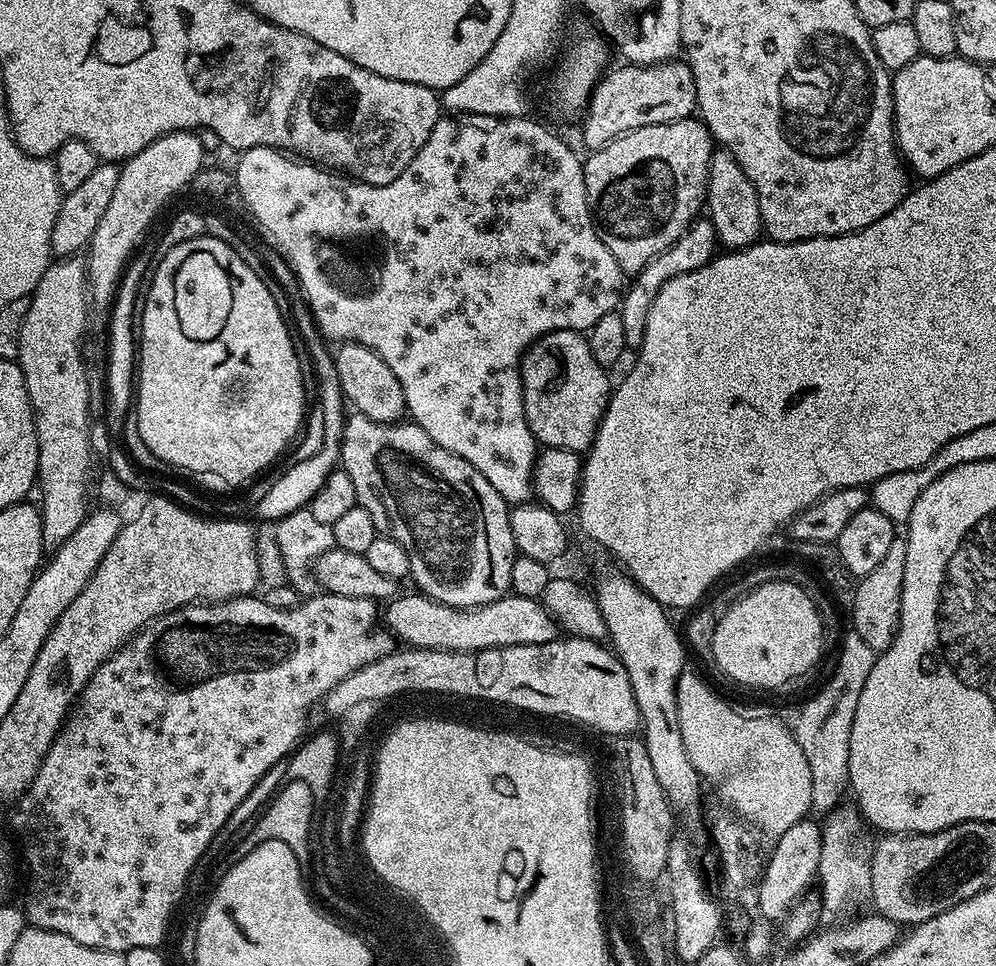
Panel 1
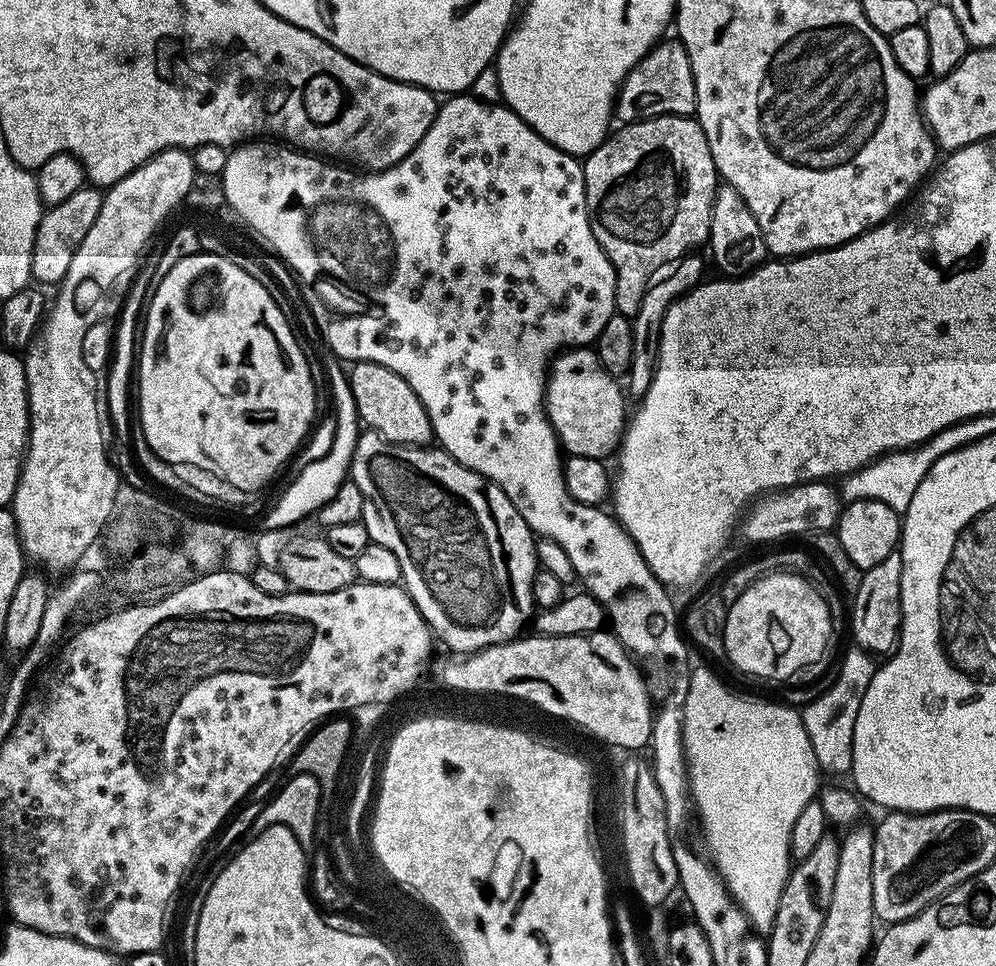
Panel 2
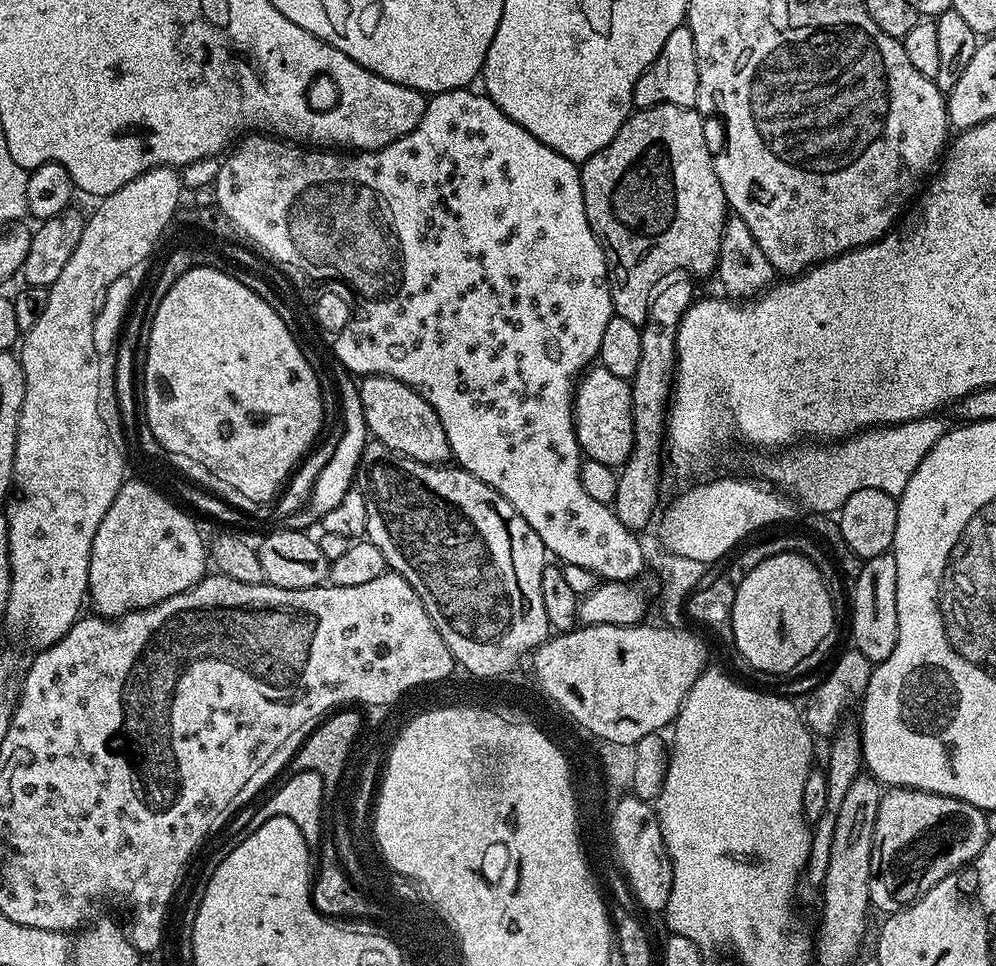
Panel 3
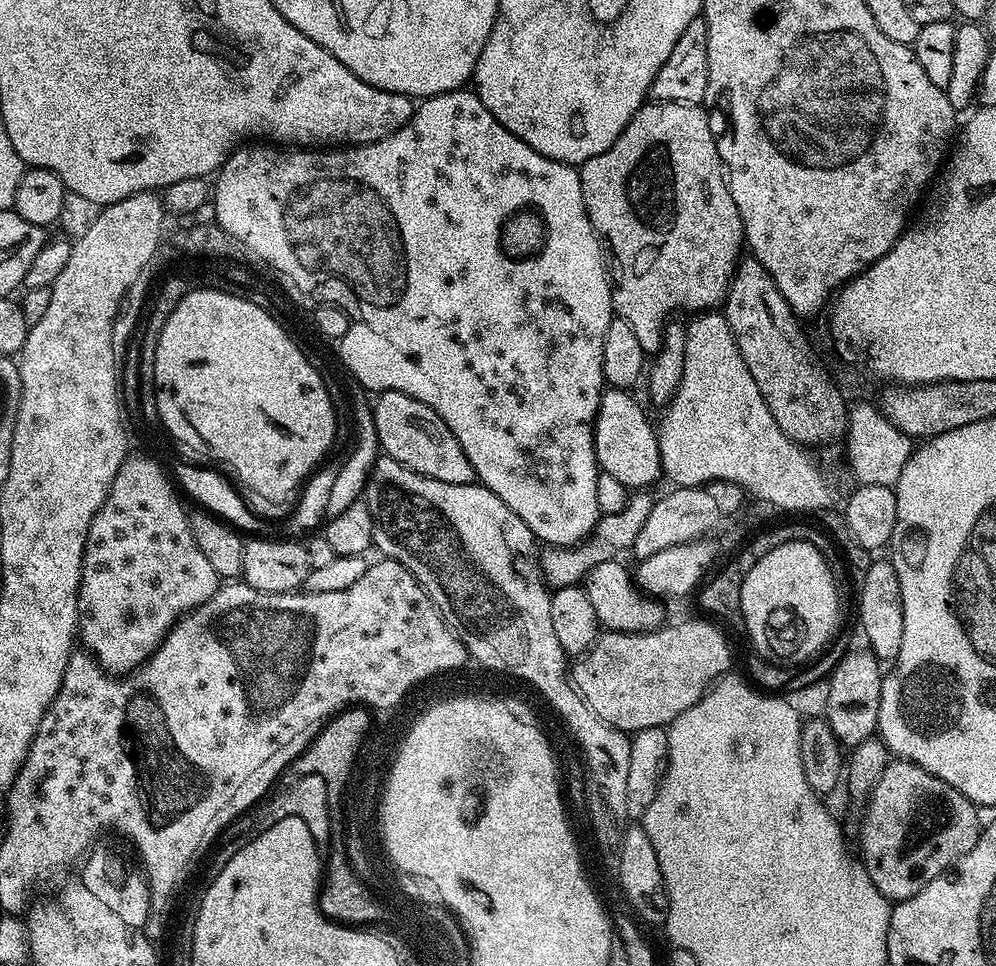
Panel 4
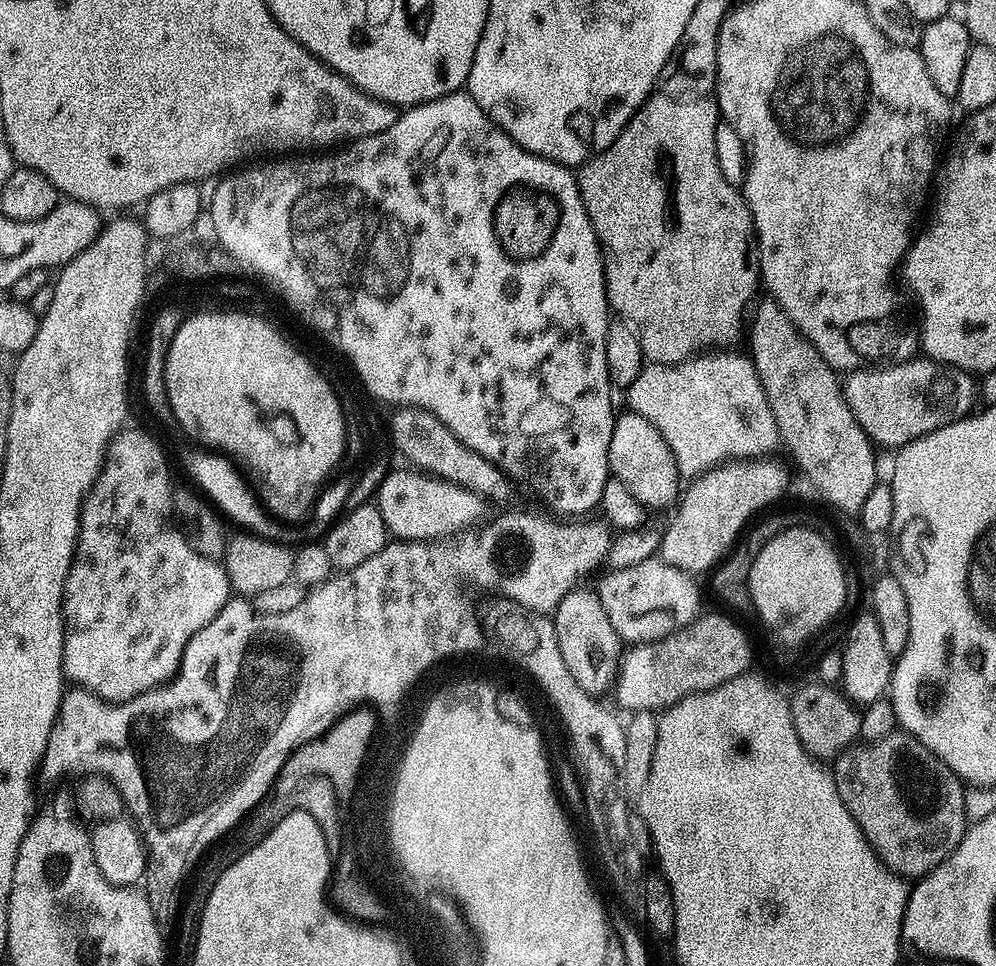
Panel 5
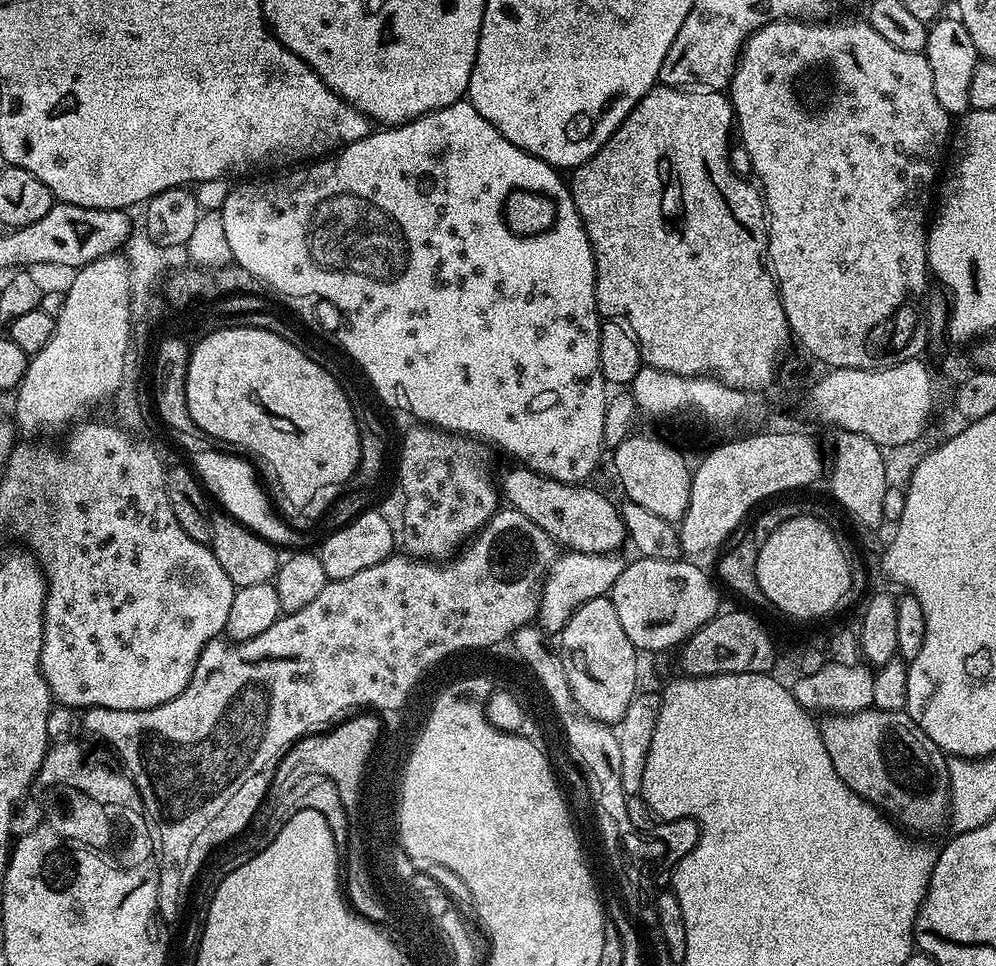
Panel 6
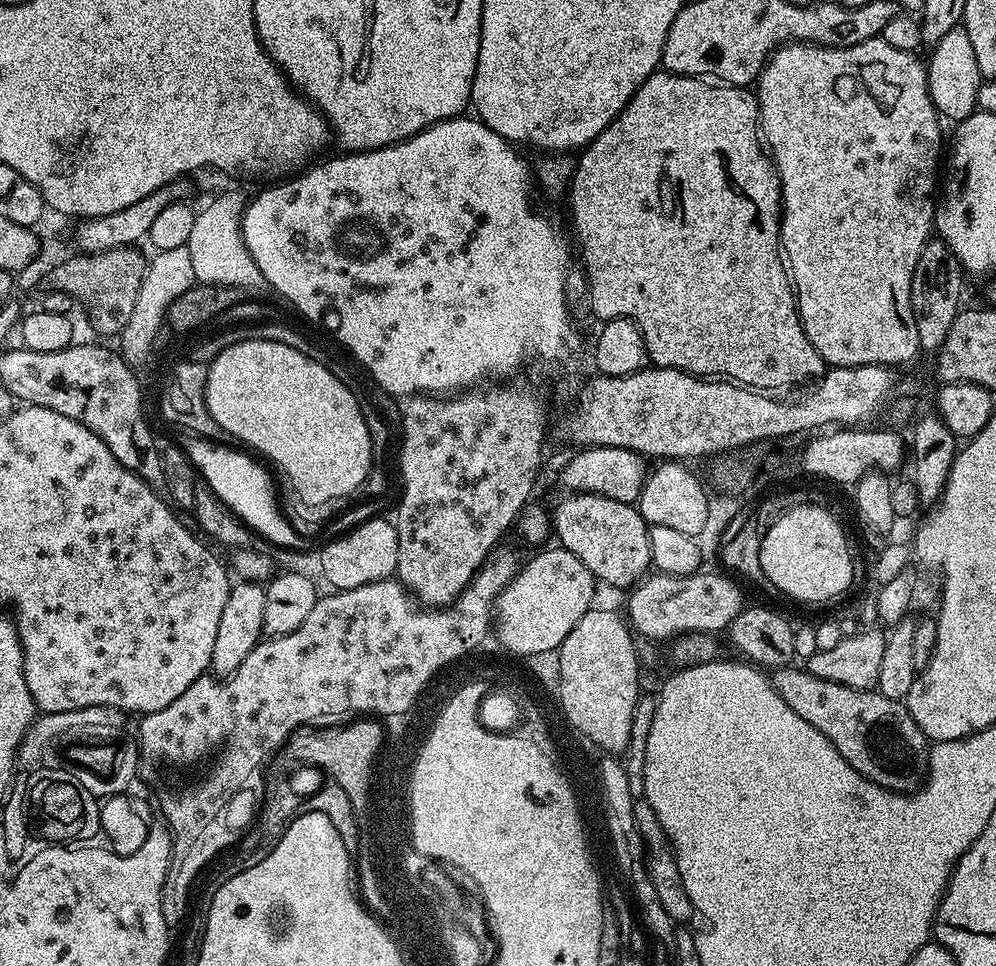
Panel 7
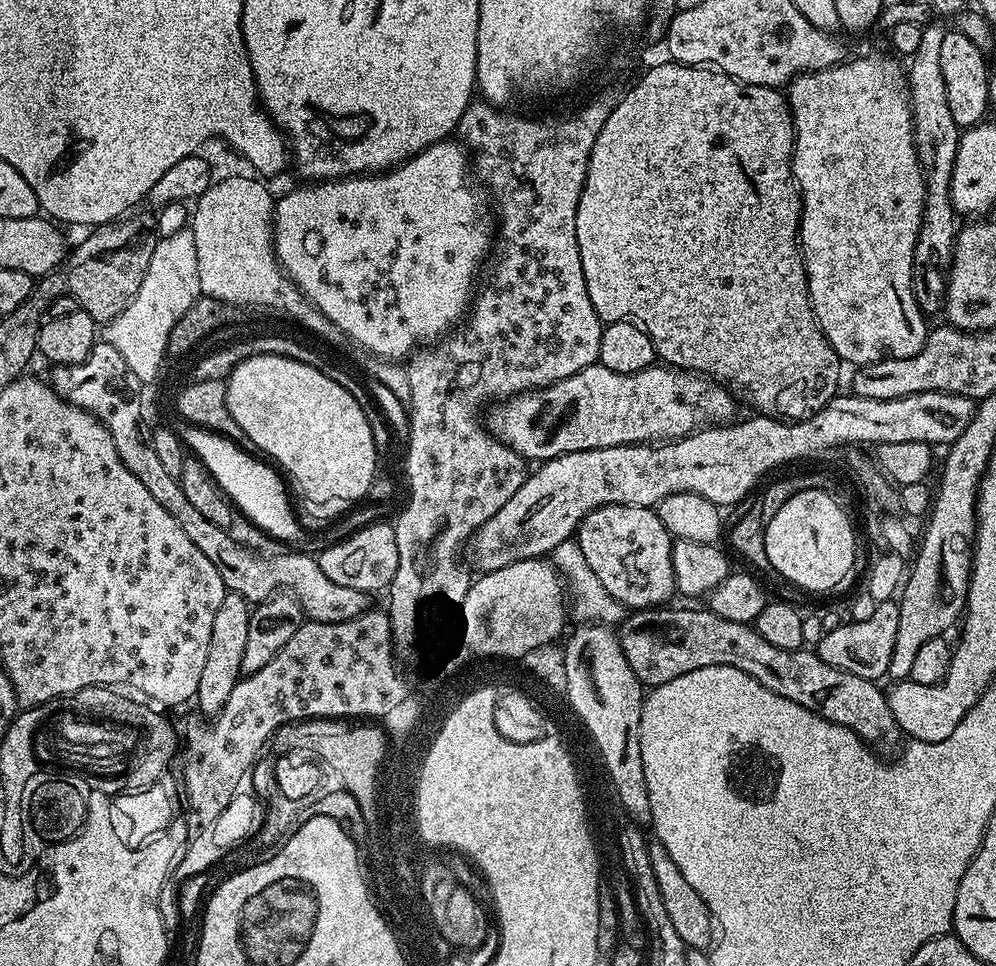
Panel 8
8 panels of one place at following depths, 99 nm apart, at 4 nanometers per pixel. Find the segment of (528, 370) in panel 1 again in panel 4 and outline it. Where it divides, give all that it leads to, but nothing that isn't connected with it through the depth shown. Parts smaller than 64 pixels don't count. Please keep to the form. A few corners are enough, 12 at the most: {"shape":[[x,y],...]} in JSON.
{"shape":[[631,391],[602,394],[596,463],[629,490],[662,476],[660,437]]}

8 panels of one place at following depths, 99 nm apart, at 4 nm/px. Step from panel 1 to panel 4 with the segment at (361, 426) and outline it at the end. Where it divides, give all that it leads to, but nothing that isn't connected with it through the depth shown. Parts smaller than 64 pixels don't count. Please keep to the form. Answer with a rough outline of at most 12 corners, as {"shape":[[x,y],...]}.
{"shape":[[381,455],[363,499],[484,667],[551,697],[586,812],[629,823],[629,733],[581,698],[532,531],[479,482]]}

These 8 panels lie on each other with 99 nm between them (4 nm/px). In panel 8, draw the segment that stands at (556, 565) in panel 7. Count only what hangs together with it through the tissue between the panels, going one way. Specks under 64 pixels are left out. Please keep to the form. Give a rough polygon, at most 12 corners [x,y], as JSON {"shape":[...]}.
{"shape":[[547,559],[477,575],[458,615],[480,652],[521,653],[565,630]]}

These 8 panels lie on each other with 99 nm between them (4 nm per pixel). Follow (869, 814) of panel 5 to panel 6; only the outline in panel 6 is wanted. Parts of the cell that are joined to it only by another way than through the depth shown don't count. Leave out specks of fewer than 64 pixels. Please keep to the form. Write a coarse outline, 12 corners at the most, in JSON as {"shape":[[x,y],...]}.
{"shape":[[907,711],[819,725],[838,778],[912,834],[950,816],[948,760]]}

